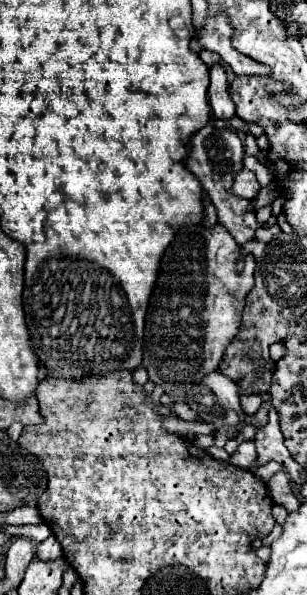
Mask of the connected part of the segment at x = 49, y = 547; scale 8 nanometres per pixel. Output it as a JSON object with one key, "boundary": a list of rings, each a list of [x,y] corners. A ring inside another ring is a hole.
{"boundary":[[[49,536],[45,542],[37,544],[37,554],[35,556],[41,558],[41,560],[55,560],[55,558],[63,556],[63,552],[61,552],[59,542],[55,542],[55,538]]]}

